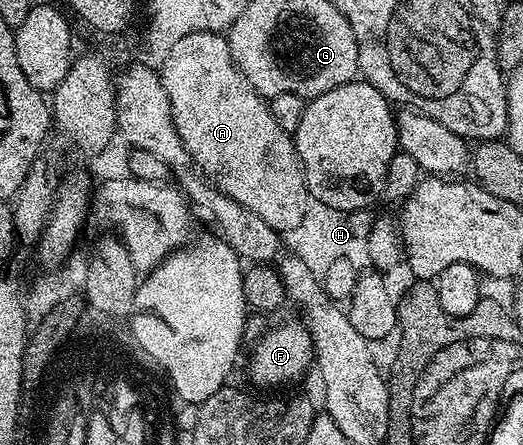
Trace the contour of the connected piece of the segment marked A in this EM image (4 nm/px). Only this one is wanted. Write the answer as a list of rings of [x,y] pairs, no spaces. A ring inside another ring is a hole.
[[[199,31],[184,36],[173,44],[160,70],[164,91],[170,100],[170,114],[182,145],[190,152],[191,162],[211,185],[236,203],[264,219],[278,234],[293,231],[304,219],[308,204],[306,180],[294,138],[272,119],[267,98],[254,92],[253,87],[234,65],[225,36],[218,31]]]

